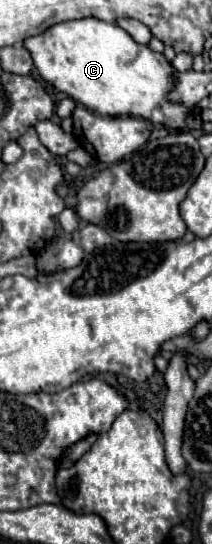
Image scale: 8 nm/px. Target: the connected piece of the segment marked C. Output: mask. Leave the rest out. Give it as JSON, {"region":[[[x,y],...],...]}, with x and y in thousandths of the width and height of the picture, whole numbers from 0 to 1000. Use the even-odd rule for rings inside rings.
{"region":[[[458,33],[316,37],[222,51],[193,66],[108,74],[108,81],[137,92],[184,140],[401,199],[476,213],[627,210],[825,239],[873,235],[892,199],[778,188],[816,121],[769,99],[627,77],[552,44],[505,44]]]}

